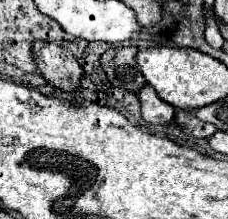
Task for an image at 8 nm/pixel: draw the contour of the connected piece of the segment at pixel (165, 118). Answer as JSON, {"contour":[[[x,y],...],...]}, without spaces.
{"contour":[[[146,84],[140,90],[140,102],[142,102],[142,118],[148,124],[174,124],[174,106],[160,100],[152,86]]]}

